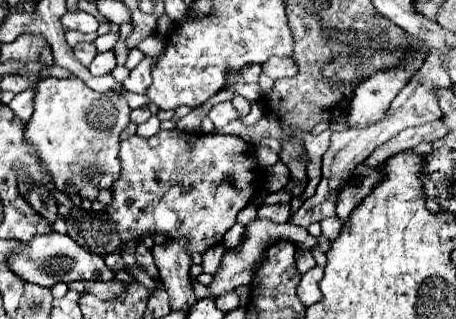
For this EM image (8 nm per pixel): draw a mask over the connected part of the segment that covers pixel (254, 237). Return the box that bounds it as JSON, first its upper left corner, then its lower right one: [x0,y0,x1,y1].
[207,217,317,297]

